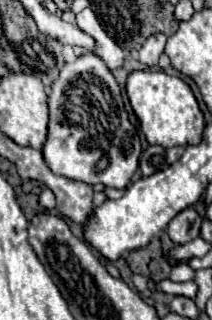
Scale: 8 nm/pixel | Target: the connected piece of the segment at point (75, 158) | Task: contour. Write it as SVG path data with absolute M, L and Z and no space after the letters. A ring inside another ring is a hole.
M88 52L60 70L50 92L48 140L42 148L44 160L58 176L86 184L126 188L138 168L140 136L124 108L122 88L108 66Z

